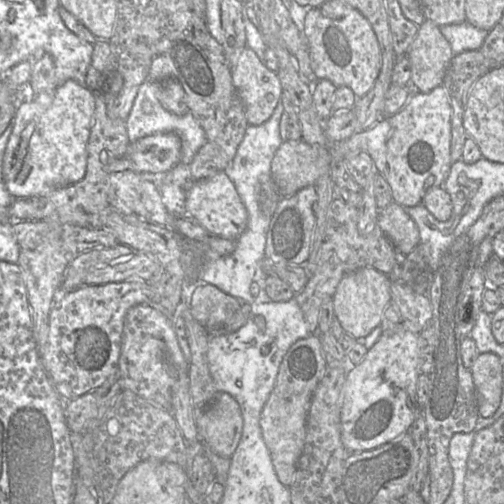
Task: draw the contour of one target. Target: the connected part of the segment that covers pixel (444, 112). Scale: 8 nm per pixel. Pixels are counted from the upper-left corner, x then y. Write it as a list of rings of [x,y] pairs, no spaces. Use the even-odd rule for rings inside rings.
[[[441,84],[428,93],[413,93],[401,110],[371,128],[330,144],[330,154],[333,160],[345,160],[367,152],[388,182],[393,202],[403,207],[416,206],[422,203],[429,187],[440,187],[449,175],[451,116],[449,94]]]

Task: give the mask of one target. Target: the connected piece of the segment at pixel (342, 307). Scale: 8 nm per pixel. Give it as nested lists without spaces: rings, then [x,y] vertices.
[[[372,267],[358,269],[343,277],[333,295],[333,306],[334,315],[345,332],[363,340],[380,326],[383,312],[391,303],[390,284],[387,275]]]

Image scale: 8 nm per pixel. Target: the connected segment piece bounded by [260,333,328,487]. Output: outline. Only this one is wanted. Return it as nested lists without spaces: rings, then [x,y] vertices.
[[[311,333],[308,337],[296,341],[284,355],[274,388],[261,411],[262,436],[277,477],[286,487],[290,487],[294,482],[296,465],[304,447],[311,399],[327,367],[320,334]]]

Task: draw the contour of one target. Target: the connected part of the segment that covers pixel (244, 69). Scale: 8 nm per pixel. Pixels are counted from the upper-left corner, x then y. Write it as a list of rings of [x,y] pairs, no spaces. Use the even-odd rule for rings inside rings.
[[[246,47],[240,54],[236,65],[231,67],[231,77],[236,92],[244,105],[248,123],[261,125],[266,122],[280,102],[283,92],[277,73],[269,70],[257,54],[251,48]]]

